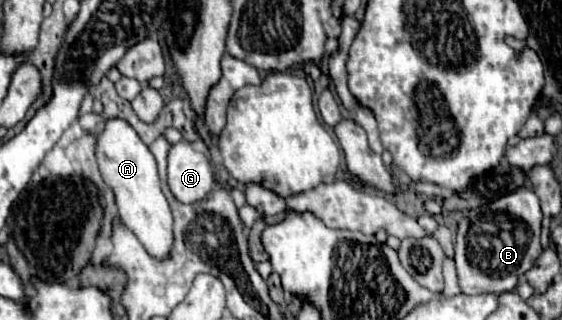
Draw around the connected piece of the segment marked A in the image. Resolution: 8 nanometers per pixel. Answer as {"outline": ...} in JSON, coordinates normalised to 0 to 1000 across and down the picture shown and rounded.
{"outline":[[[198,372],[187,384],[173,428],[173,509],[187,572],[205,597],[215,697],[240,728],[269,803],[297,809],[308,778],[308,672],[286,597],[276,491],[226,378]]]}

